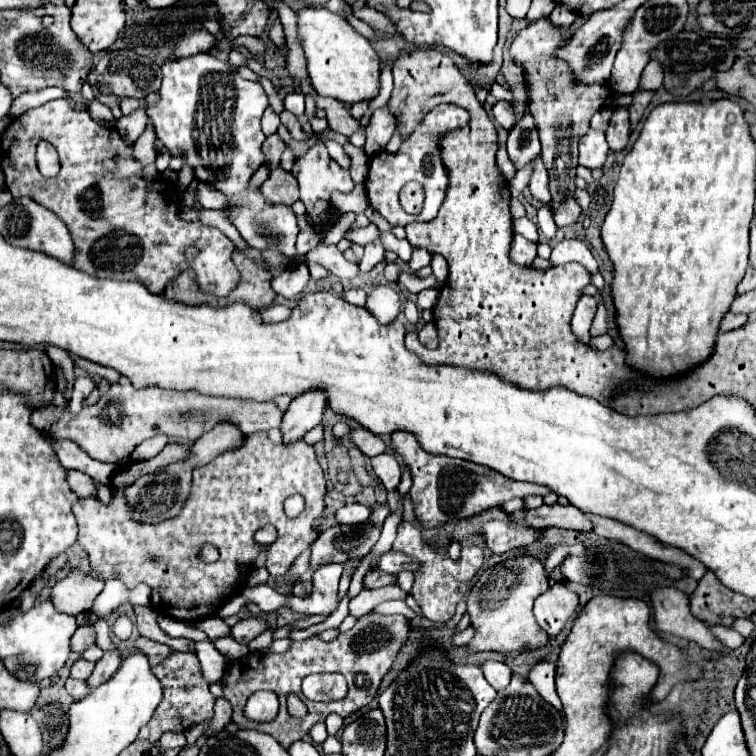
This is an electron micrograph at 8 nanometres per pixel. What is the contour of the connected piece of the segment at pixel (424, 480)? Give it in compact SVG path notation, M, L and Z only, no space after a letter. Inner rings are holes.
M395 431L391 449L401 455L403 463L411 469L413 487L409 491L413 503L415 503L415 515L425 527L435 527L439 523L447 521L459 521L467 519L471 515L477 515L485 509L499 507L501 503L513 499L513 497L529 497L529 495L541 495L545 497L551 493L549 487L535 485L535 483L523 483L503 477L499 471L465 461L465 459L451 459L447 455L431 455L425 453L423 447L419 447L419 441L407 433L407 431Z

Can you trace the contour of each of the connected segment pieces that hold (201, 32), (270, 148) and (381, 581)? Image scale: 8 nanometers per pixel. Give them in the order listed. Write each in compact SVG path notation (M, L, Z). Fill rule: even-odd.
M197 29L177 41L173 55L175 57L189 57L189 55L207 51L213 43L215 43L215 37L211 33L207 33L206 29Z
M271 135L267 141L265 141L265 167L269 169L275 169L279 165L279 159L281 159L281 153L283 153L283 147L285 143L281 141L279 135Z
M369 571L365 577L363 577L363 587L369 589L369 587L385 587L385 585L391 585L395 583L395 575L389 575L389 573L383 573L383 571Z

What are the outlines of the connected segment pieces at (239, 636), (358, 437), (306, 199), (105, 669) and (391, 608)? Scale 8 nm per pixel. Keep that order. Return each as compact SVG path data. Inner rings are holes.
M249 617L249 619L239 621L239 623L231 629L231 637L233 637L237 643L249 645L257 635L261 635L261 633L267 631L267 629L269 629L267 619L263 619L263 617Z
M353 429L353 431L351 431L351 441L353 441L353 443L361 449L361 453L365 453L367 457L381 455L381 453L385 453L385 449L387 449L385 441L383 441L379 435L367 433L365 429Z
M317 143L315 147L311 147L303 157L299 157L293 165L293 175L295 179L299 181L299 189L301 189L301 201L305 203L307 207L307 215L311 217L311 223L317 227L317 225L325 225L329 221L333 221L335 217L331 215L331 209L329 209L329 195L331 191L341 191L341 193L349 193L353 191L355 183L351 181L349 173L343 171L327 153L327 147L323 143Z
M119 649L107 651L107 653L97 661L95 671L93 671L91 677L87 679L87 683L89 683L91 687L101 685L103 681L107 681L107 679L119 669L119 665L121 665L121 651L119 651Z
M387 601L387 603L381 603L381 605L377 605L371 613L381 613L381 615L401 613L401 615L405 615L407 619L413 619L413 617L415 617L415 613L405 605L405 601Z

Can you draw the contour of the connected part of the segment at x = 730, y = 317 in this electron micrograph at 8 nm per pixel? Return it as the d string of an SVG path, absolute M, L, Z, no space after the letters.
M727 313L727 315L725 315L725 319L721 321L719 331L721 331L721 333L725 333L725 331L731 331L731 329L737 329L737 327L745 325L745 323L747 323L747 319L749 319L749 315L733 315L733 313Z

